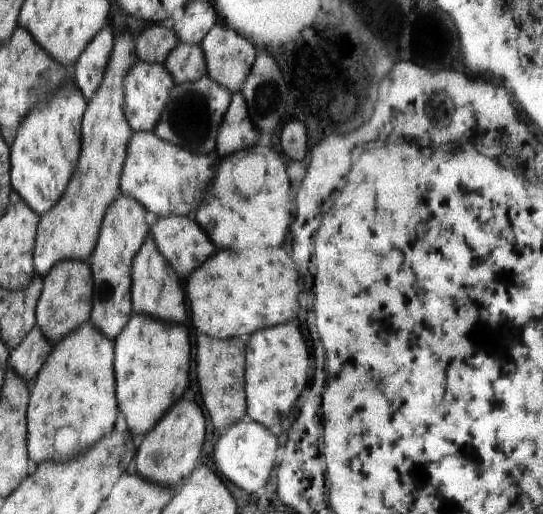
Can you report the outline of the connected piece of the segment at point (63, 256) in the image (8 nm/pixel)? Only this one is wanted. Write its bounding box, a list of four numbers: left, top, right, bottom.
[33,34,137,276]

